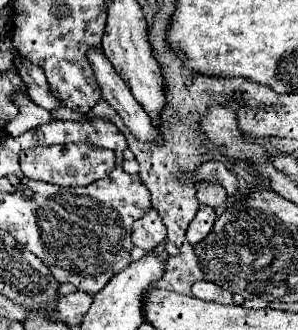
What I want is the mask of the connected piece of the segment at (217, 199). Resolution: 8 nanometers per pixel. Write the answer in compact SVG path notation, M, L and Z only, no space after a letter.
M198 182L196 184L198 190L198 200L204 206L212 206L216 210L222 210L226 204L226 190L222 190L222 186L218 184L206 184L206 182Z

